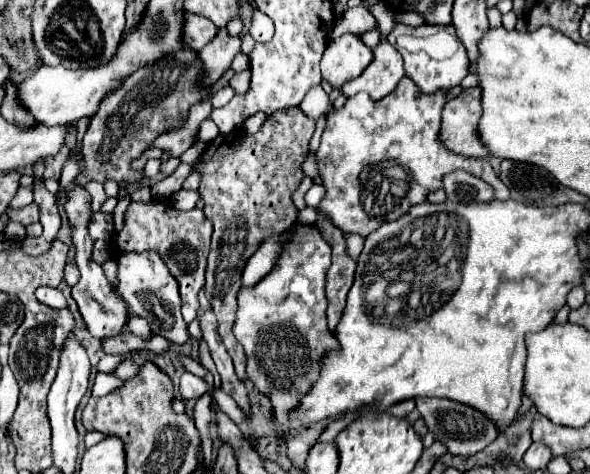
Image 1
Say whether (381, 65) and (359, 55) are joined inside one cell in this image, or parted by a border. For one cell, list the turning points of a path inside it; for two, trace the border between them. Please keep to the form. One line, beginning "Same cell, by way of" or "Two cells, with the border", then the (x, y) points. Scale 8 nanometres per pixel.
Two cells, with the border (341, 89), (347, 81), (356, 79), (365, 71), (368, 64), (372, 61), (372, 50)

